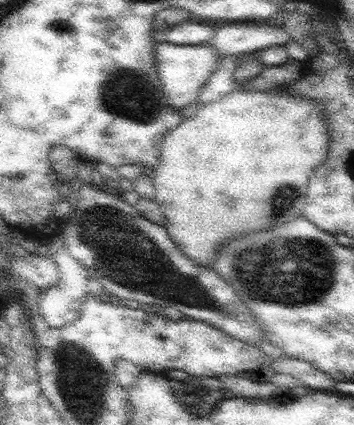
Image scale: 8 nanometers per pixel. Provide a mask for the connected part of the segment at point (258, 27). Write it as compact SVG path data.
M231 22L221 24L210 39L213 49L224 57L239 57L267 47L285 45L291 37L284 27L274 27L265 22Z

